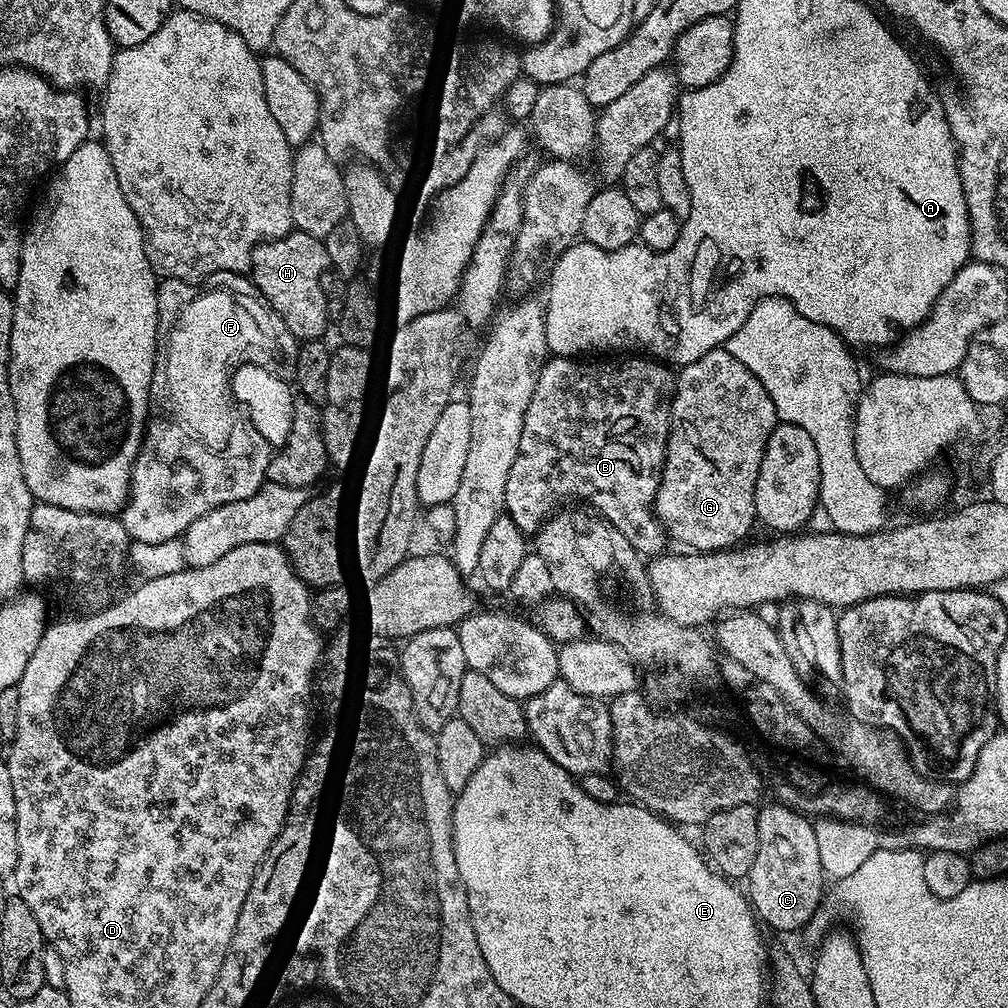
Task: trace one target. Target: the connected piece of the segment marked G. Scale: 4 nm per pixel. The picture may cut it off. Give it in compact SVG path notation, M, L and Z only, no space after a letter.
M727 350L707 352L701 360L683 365L675 381L674 400L670 455L664 463L661 488L654 503L655 518L668 536L688 547L685 549L696 552L731 549L745 541L752 524L757 523L756 479L768 437L778 423L776 407L752 372Z

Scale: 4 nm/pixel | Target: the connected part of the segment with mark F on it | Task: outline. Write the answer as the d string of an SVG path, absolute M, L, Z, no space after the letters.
M216 272L213 276L207 276L205 280L199 282L189 282L187 280L169 280L167 278L159 281L156 293L158 294L158 330L156 335L162 347L158 352L158 363L156 372L152 375L152 385L148 395L148 418L144 426L144 441L140 444L140 449L136 455L136 461L132 467L132 477L128 483L128 500L122 509L122 519L124 528L129 537L136 540L142 546L151 546L162 543L166 540L175 540L183 537L184 531L190 526L190 522L198 522L210 510L214 510L223 504L230 502L242 502L242 498L250 498L259 490L260 485L265 483L268 474L268 462L270 459L270 445L258 430L248 421L247 415L238 407L232 398L232 387L230 385L230 370L241 364L253 364L263 368L280 370L280 367L295 369L296 349L298 341L294 334L282 322L282 318L277 312L273 312L263 300L260 299L251 279L247 275L239 272Z

